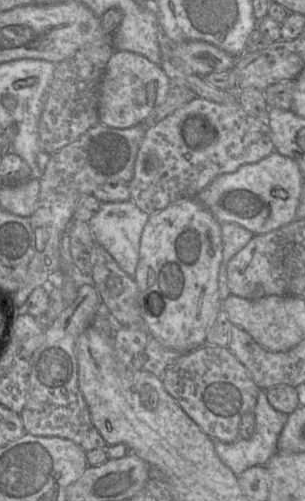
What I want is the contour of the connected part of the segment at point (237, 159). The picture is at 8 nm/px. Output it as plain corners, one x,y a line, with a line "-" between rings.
194,98
146,129
135,159
133,177
128,183
130,200
148,215
154,214
178,201
196,198
217,176
232,173
244,164
256,163
273,151
267,121
247,114
237,100
219,104

